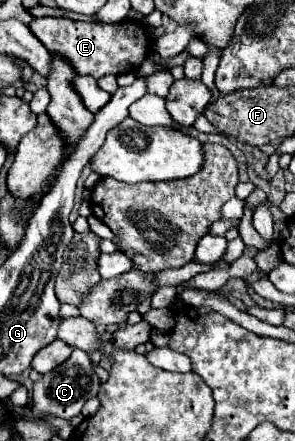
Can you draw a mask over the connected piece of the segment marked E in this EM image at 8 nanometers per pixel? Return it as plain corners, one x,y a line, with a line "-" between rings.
45,16
29,22
29,30
43,42
43,46
53,56
67,60
75,72
89,74
93,78
101,78
105,74
123,74
125,66
127,72
139,68
151,44
143,24
135,20
125,20
119,24
101,24

